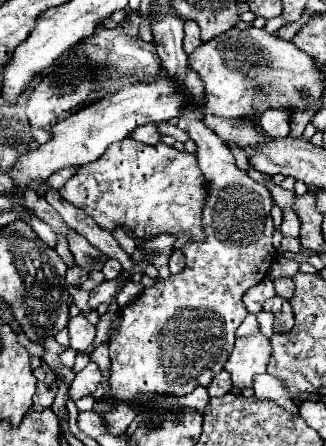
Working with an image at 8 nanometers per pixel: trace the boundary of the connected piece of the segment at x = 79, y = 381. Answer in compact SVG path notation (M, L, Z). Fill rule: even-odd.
M91 360L81 372L77 372L71 388L69 388L69 396L73 400L79 400L81 396L87 396L87 394L93 394L97 384L103 380L103 372L99 370L99 366Z

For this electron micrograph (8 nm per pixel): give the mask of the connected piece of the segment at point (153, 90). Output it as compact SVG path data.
M157 78L153 82L127 84L115 94L107 94L99 102L57 122L51 128L53 138L47 144L39 146L39 150L33 150L21 156L19 162L15 164L15 170L9 176L15 180L15 184L21 190L25 188L37 190L37 182L47 180L55 170L65 168L65 166L83 166L83 164L97 160L107 150L109 144L127 138L133 132L133 128L151 124L151 122L177 118L181 104L183 104L183 98L177 92L177 84L173 80Z

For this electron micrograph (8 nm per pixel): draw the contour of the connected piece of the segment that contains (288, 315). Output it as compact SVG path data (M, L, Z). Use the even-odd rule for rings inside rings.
M275 296L275 298L265 302L263 310L271 312L275 316L273 328L277 334L287 334L293 328L293 308L287 300L281 300L279 296Z

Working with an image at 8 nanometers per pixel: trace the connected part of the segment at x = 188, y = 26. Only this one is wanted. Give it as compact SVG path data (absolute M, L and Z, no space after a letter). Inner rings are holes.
M185 22L185 40L183 40L183 48L185 48L185 52L191 54L199 44L201 44L199 26L197 26L195 22Z

